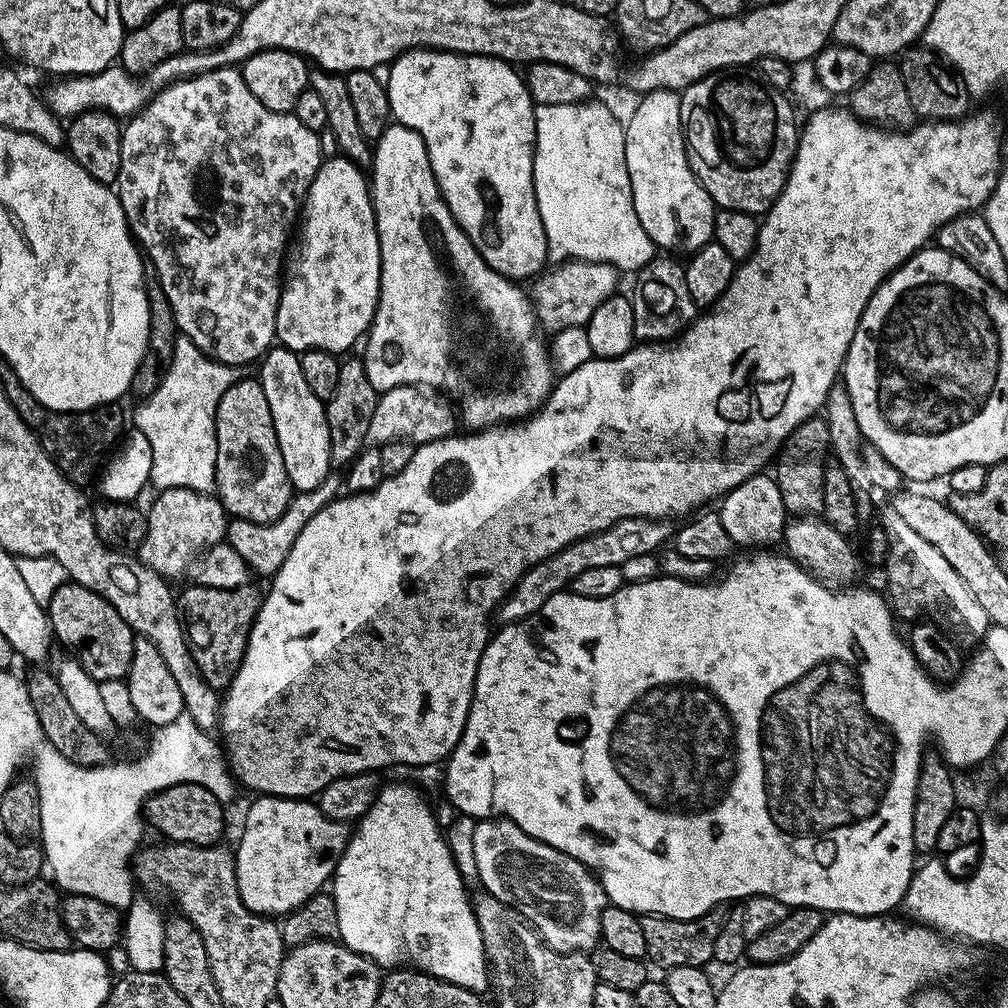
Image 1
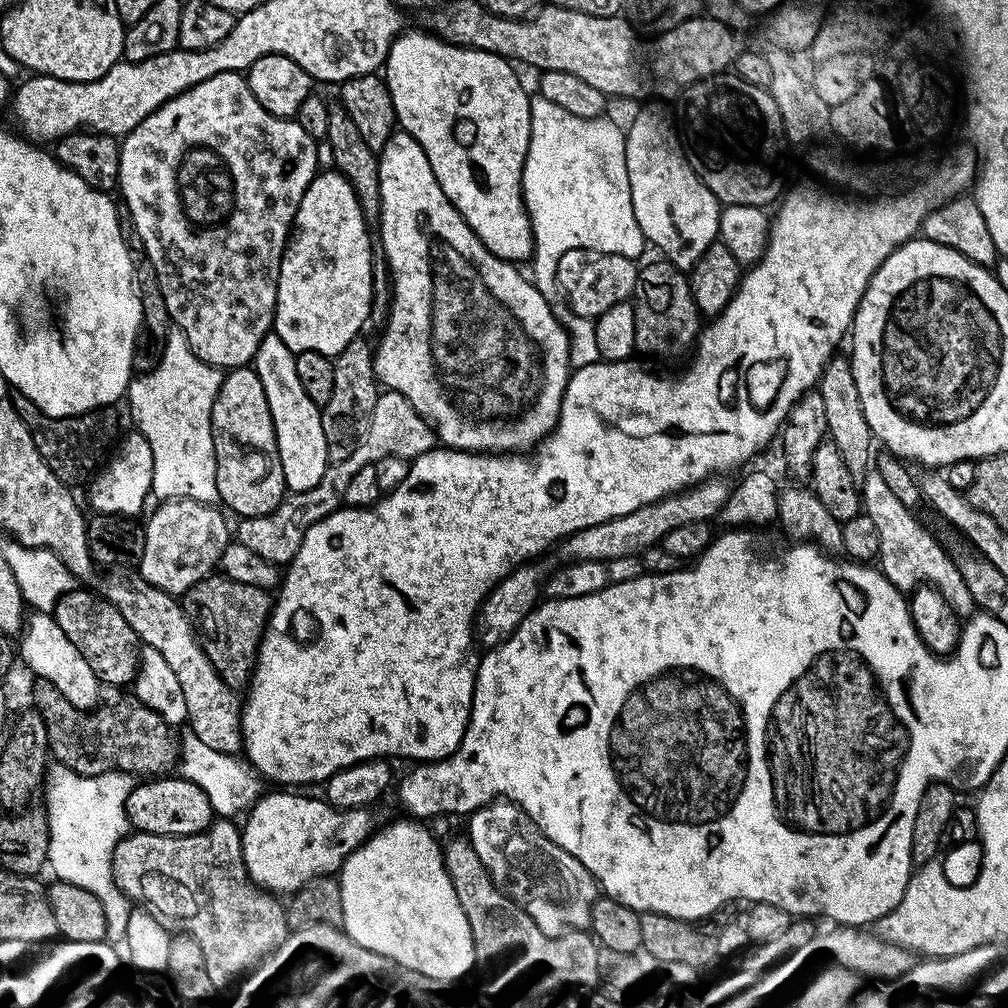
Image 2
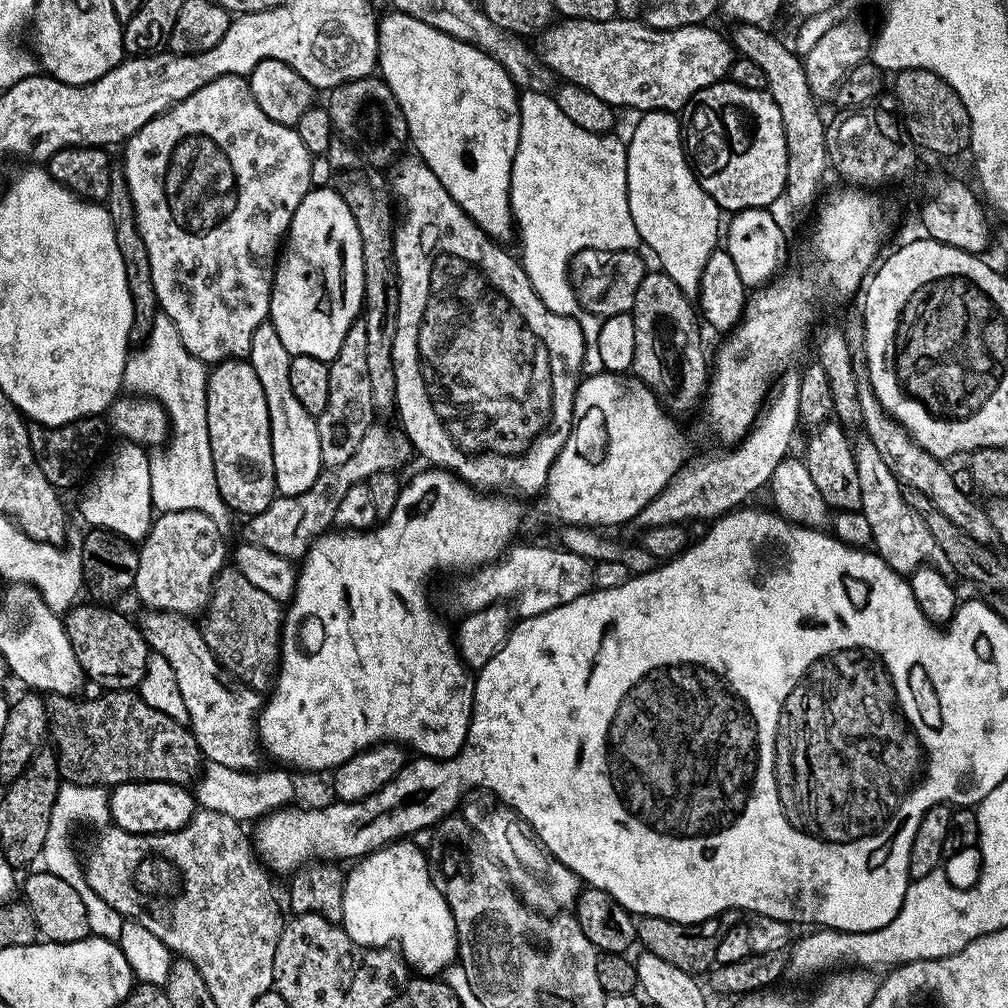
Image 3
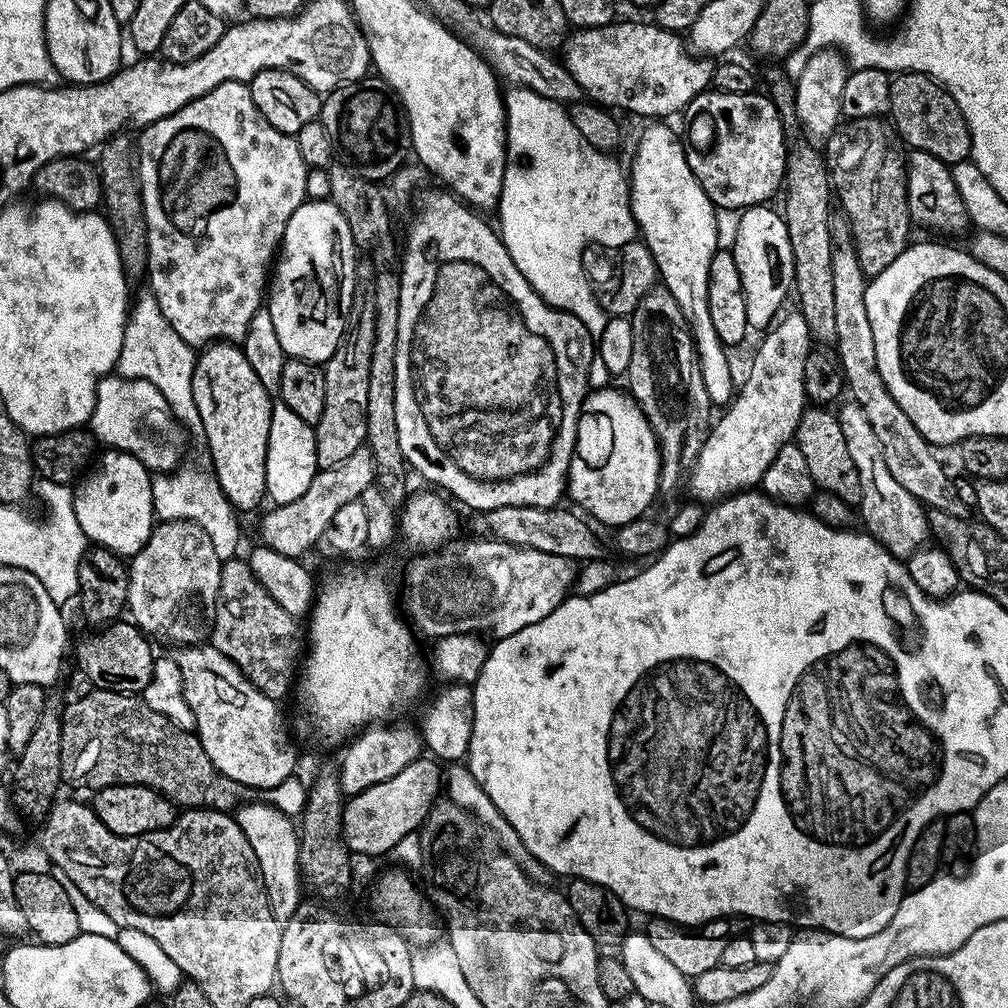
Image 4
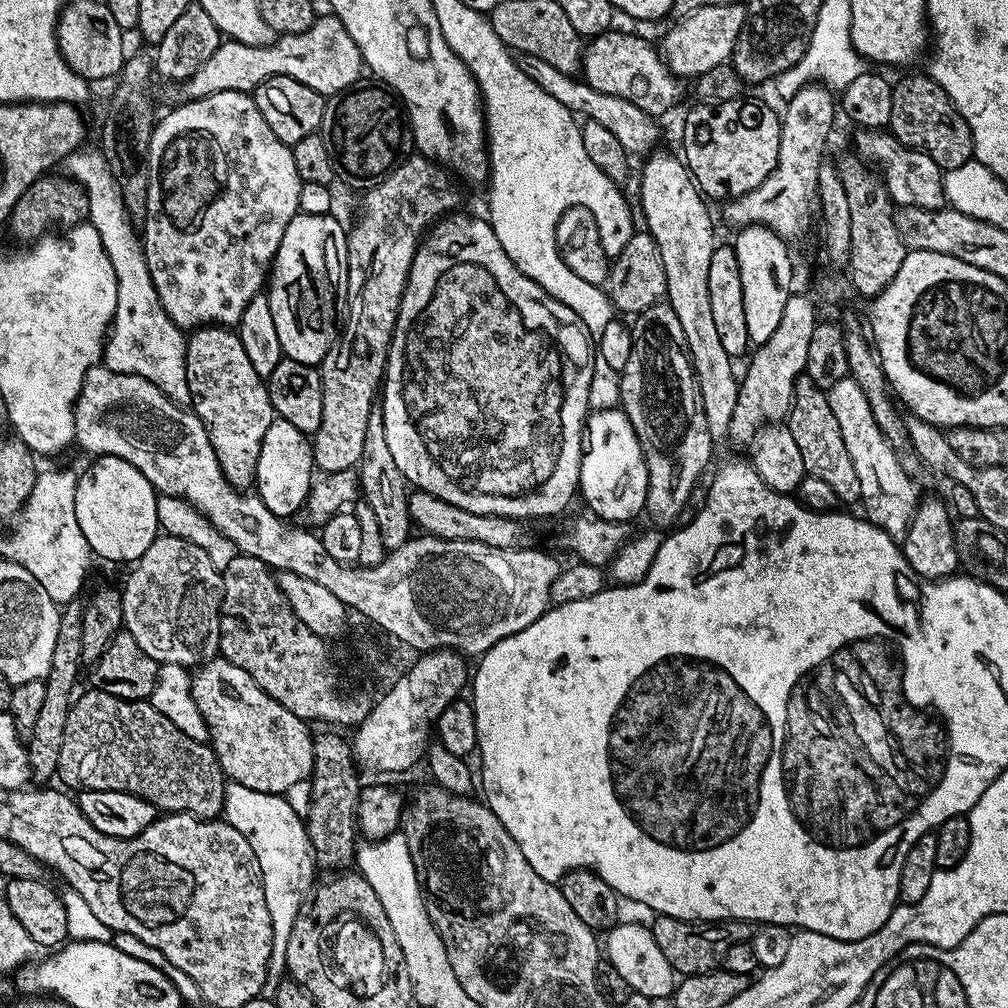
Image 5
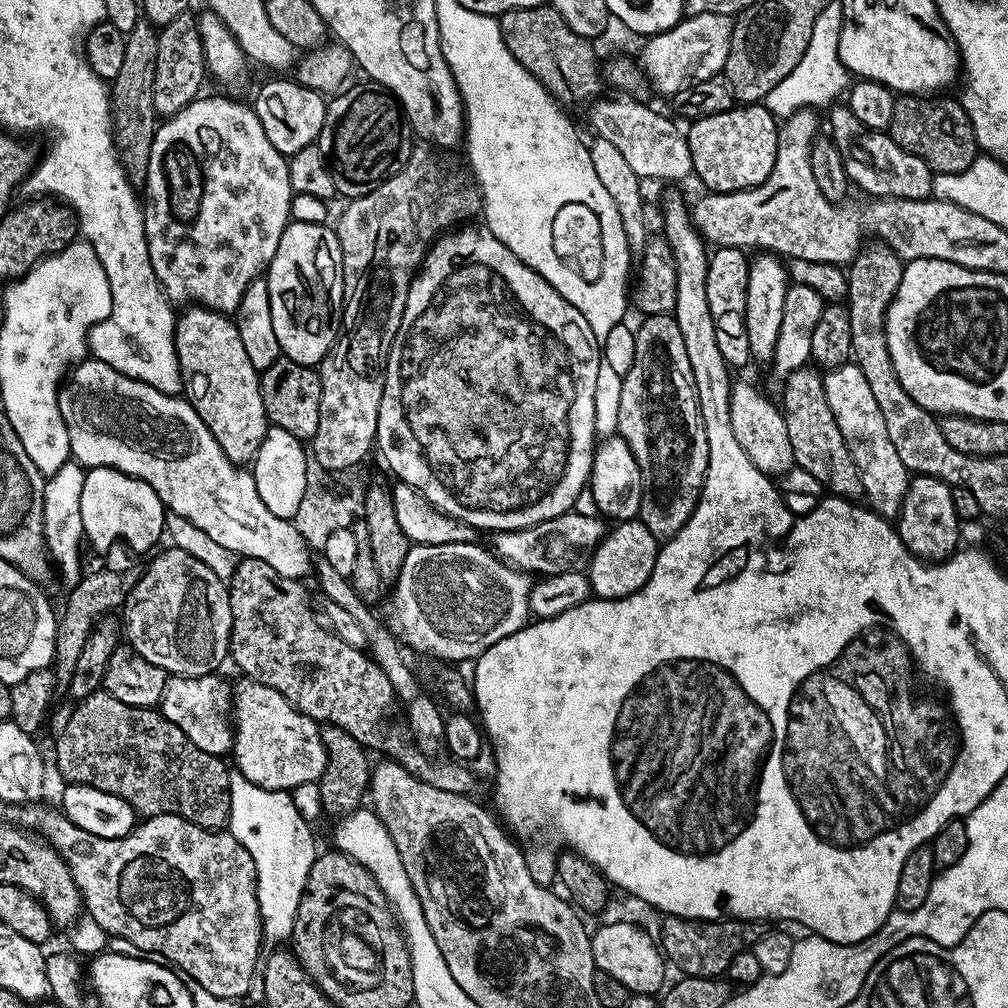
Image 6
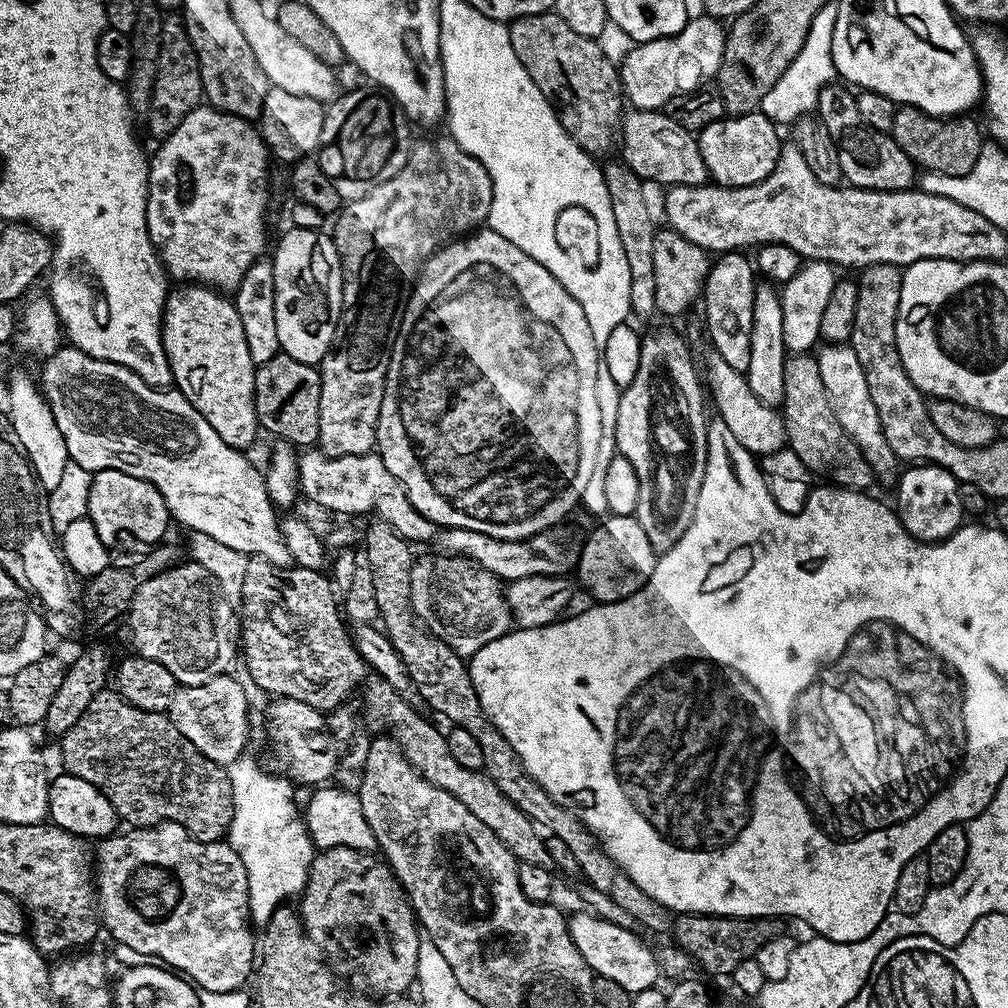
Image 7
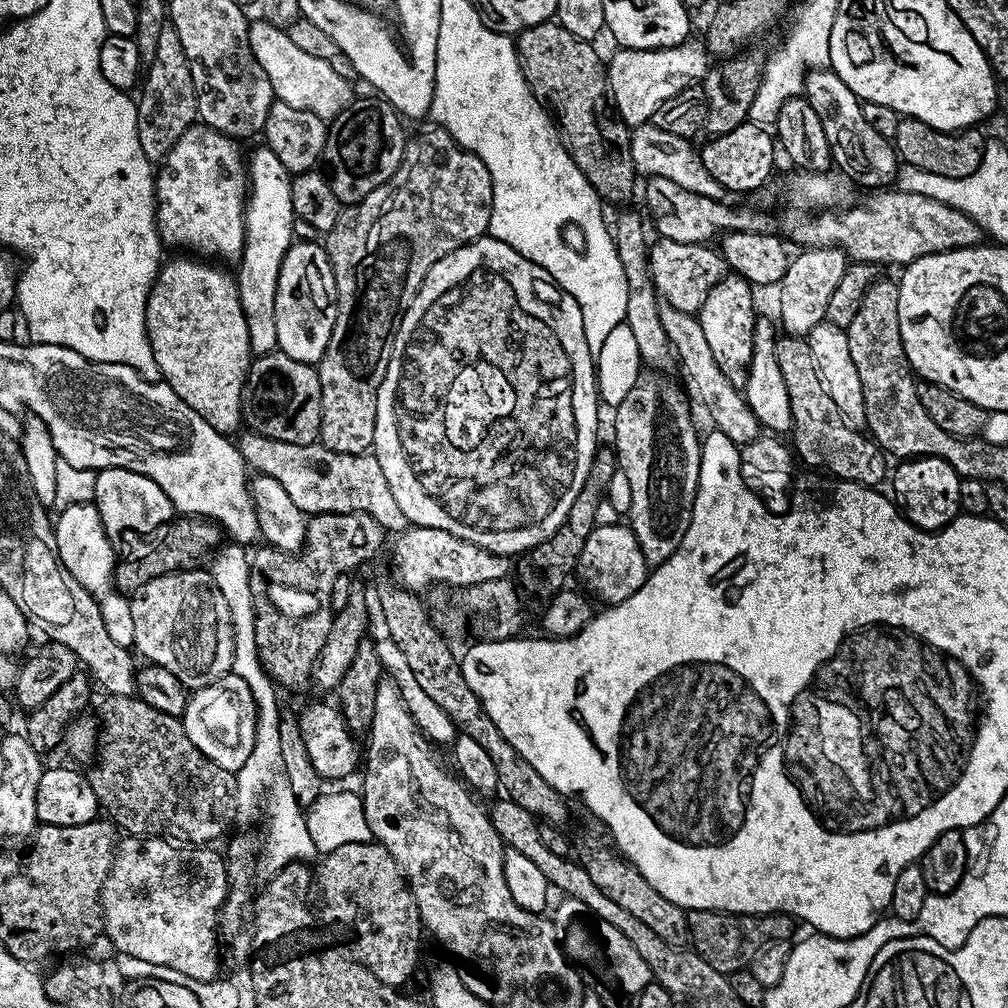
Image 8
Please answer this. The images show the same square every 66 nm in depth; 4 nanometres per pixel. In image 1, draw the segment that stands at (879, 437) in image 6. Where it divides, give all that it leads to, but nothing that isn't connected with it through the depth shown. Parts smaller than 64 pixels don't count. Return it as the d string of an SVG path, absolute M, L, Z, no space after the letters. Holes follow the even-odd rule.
M890 506L885 507L884 513L879 513L878 520L888 539L886 596L891 607L904 616L916 616L919 612L925 612L928 615L925 617L939 624L957 645L979 645L989 630L990 621L978 598L974 598L970 586L962 582L958 570L954 570L954 566L950 566L950 562L942 558L940 551L934 550L934 546L926 542L926 538L920 537L915 530L910 530L910 526L906 526L906 522L898 518L898 514Z

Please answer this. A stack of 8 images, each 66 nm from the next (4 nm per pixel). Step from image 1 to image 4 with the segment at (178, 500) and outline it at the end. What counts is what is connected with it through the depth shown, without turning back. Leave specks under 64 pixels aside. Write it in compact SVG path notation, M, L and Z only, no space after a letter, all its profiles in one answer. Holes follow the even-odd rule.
M165 520L157 523L153 527L150 538L146 542L146 546L142 546L142 550L138 555L131 557L128 564L128 606L127 615L130 617L131 623L135 624L141 632L149 637L157 636L160 640L169 640L175 646L199 646L209 639L212 635L212 623L216 617L216 603L220 597L220 565L221 561L218 554L214 550L214 542L210 542L210 538L200 527L189 520Z

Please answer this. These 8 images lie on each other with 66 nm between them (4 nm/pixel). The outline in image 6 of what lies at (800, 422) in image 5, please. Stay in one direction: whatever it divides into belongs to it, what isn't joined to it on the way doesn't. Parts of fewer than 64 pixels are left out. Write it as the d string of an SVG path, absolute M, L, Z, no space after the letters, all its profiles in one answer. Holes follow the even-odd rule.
M805 366L783 377L782 384L782 411L786 430L790 433L790 446L794 446L795 467L812 474L831 495L845 498L863 497L864 487L860 471L858 466L854 466L854 458L850 458L850 450L842 438L842 430L838 430L838 422L834 422L834 413L826 402L823 375L815 367Z

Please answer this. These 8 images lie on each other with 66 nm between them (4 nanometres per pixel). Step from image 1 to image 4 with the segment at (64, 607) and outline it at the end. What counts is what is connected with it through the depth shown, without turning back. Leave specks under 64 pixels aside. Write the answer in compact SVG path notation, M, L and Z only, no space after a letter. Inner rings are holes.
M117 622L107 625L91 633L93 636L84 636L76 644L76 660L84 671L84 676L89 680L93 689L104 688L108 692L127 692L129 694L143 693L144 688L150 682L154 651L148 643L149 637L141 632L131 622Z

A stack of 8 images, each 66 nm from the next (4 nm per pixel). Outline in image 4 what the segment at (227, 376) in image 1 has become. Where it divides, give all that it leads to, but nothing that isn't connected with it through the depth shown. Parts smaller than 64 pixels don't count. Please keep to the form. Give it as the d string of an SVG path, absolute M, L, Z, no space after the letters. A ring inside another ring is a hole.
M144 290L137 300L135 297L128 313L128 323L124 325L122 350L115 371L126 380L145 380L154 385L162 394L162 398L166 398L168 409L188 430L200 427L198 406L194 406L192 393L196 358L197 353L191 346L182 342L178 334L174 334L174 326L166 318L166 314L162 314L151 291ZM207 467L184 468L160 474L152 482L152 510L161 521L189 520L194 522L214 542L214 550L221 562L233 559L237 555L236 547L240 544L240 524L236 521L237 513L222 490L216 487L213 473Z

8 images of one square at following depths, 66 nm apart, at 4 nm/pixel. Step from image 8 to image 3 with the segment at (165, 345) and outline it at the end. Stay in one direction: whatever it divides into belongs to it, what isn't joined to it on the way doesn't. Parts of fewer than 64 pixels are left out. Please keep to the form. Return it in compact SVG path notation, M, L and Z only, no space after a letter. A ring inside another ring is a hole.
M247 359L221 360L208 374L206 390L206 426L210 430L210 450L214 458L214 478L224 503L233 513L245 512L251 518L269 508L276 499L276 479L274 478L274 450L272 449L272 431L270 414L266 406L266 394L258 374L254 374Z

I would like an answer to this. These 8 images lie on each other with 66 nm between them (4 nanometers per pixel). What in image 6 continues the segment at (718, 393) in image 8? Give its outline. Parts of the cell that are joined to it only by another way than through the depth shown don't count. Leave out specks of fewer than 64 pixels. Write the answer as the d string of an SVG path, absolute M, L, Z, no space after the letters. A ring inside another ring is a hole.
M737 379L733 381L730 396L730 426L738 446L746 450L750 462L767 476L780 478L791 471L796 463L794 446L790 446L790 433L786 430L783 411L776 408L752 384Z

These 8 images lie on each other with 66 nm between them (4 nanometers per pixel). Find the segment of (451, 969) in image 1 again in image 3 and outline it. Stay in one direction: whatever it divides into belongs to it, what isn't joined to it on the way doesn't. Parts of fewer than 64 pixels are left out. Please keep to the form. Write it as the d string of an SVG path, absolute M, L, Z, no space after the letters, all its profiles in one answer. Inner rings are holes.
M405 838L388 844L363 857L357 868L347 873L342 927L363 948L395 945L413 973L436 978L451 960L453 963L457 959L456 922L446 898L432 880L425 849L412 842Z

